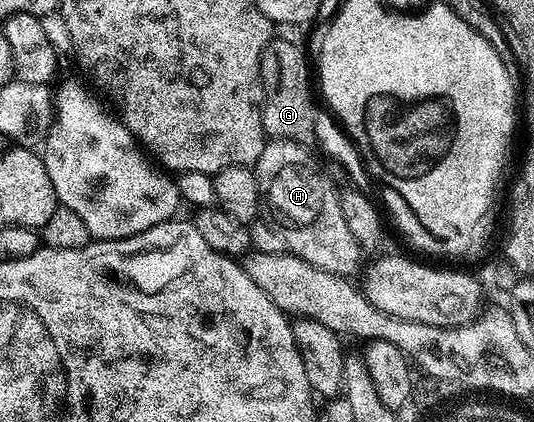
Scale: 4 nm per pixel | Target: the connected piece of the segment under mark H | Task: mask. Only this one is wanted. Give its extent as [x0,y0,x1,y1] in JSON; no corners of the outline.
[253,139,361,277]

